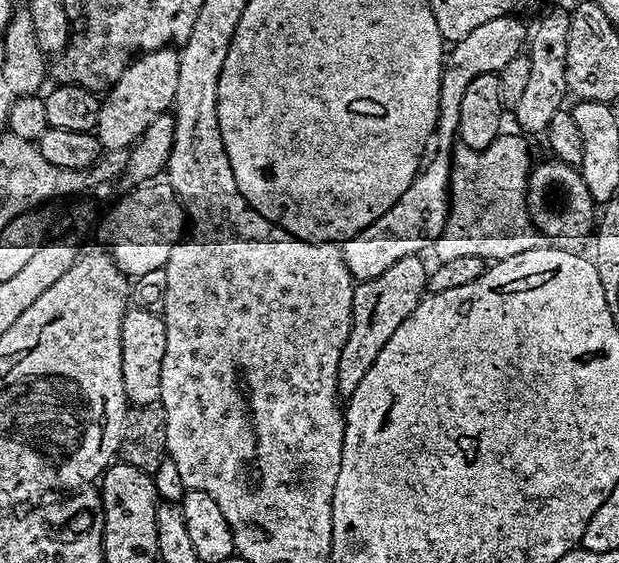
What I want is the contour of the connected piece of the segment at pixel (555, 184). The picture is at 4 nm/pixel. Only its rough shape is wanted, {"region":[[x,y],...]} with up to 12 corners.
{"region":[[548,160],[529,171],[525,200],[546,239],[595,230],[580,169]]}

